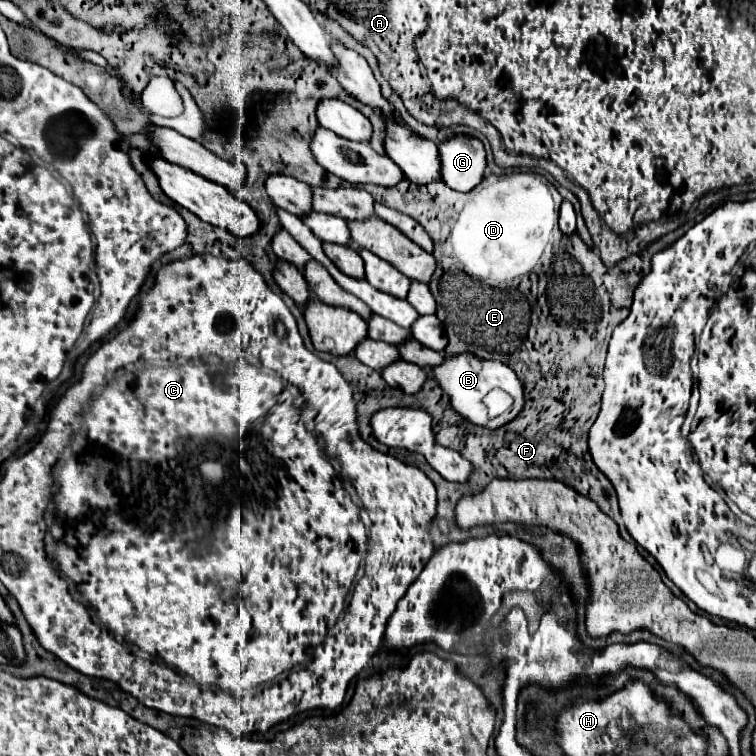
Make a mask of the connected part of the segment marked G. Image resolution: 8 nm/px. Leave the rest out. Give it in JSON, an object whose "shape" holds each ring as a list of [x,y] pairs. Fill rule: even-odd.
{"shape":[[[458,135],[438,145],[442,161],[442,181],[454,191],[468,193],[482,183],[486,173],[486,151],[478,139]]]}

